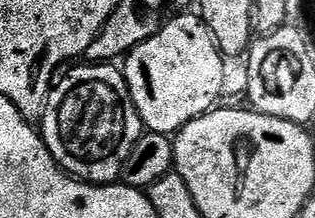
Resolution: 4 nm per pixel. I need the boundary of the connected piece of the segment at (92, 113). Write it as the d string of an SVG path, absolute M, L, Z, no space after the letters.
M111 63L79 64L52 84L41 136L53 159L72 177L88 185L113 185L122 178L125 159L145 126L129 95L122 68Z

